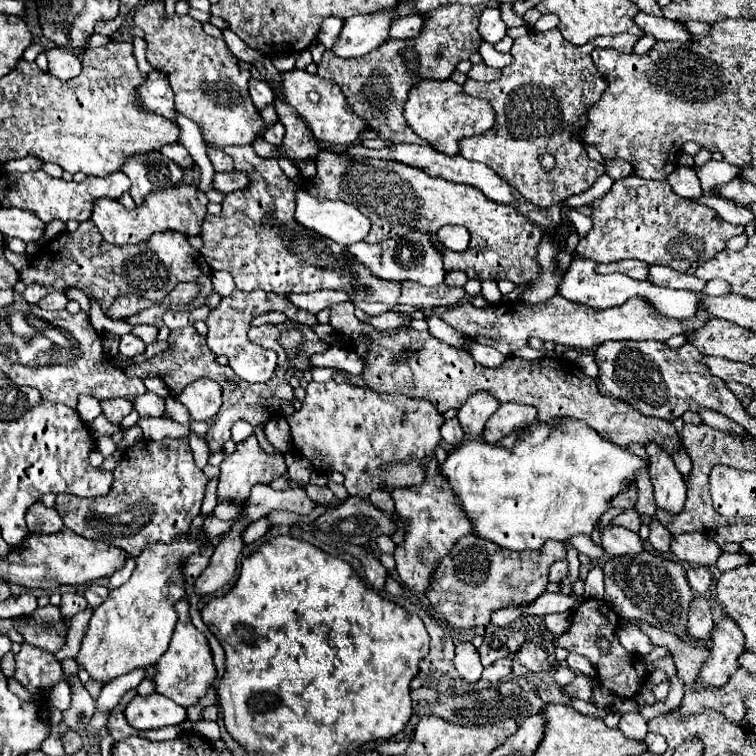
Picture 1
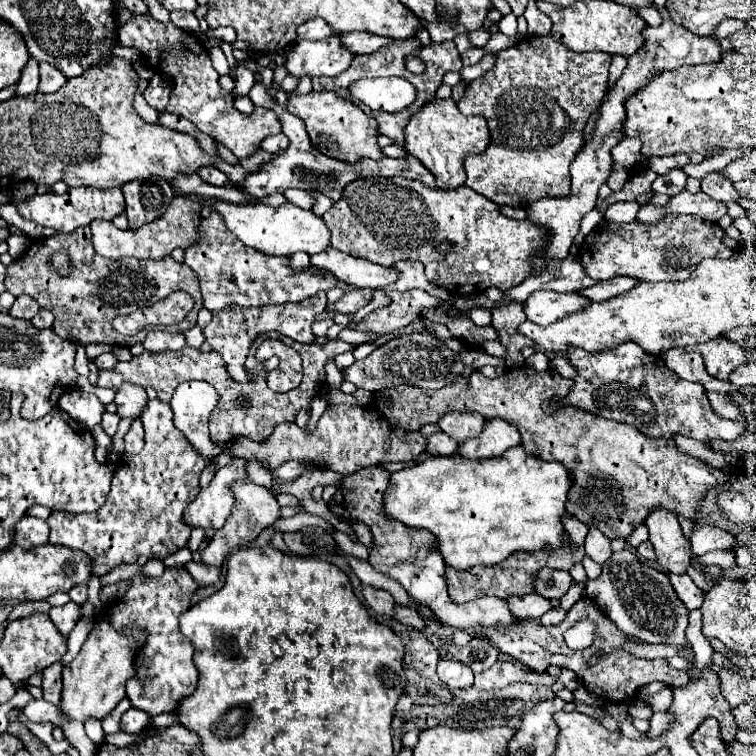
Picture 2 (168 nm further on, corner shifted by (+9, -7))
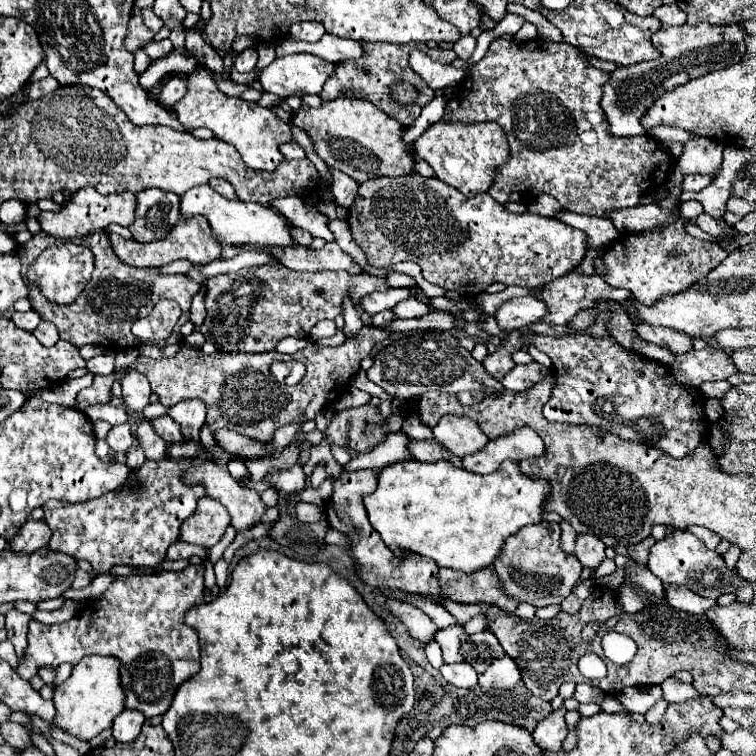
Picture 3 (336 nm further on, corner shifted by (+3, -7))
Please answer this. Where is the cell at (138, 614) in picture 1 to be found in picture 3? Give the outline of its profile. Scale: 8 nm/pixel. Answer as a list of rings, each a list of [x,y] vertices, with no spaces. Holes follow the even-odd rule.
[[[85,656],[71,672],[71,676],[55,688],[55,718],[53,724],[79,740],[91,740],[103,730],[111,728],[113,718],[125,710],[125,694],[121,692],[117,658]]]

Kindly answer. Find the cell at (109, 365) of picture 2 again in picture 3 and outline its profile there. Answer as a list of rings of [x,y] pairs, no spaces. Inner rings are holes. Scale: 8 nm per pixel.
[[[107,352],[107,354],[99,354],[91,360],[87,360],[87,372],[89,374],[101,374],[101,376],[107,376],[113,372],[113,366],[115,366],[115,354],[113,352]]]

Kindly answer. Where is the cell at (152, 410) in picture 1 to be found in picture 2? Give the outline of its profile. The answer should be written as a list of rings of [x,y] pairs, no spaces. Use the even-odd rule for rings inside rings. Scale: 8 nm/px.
[[[123,384],[119,390],[117,390],[117,396],[115,396],[115,402],[117,402],[117,414],[121,418],[131,418],[131,420],[137,420],[141,418],[143,410],[147,408],[147,394],[143,388],[139,386],[131,386],[131,384]]]

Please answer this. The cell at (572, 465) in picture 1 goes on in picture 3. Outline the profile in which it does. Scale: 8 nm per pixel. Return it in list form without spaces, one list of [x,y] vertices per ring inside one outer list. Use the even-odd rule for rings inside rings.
[[[405,460],[389,464],[377,474],[377,490],[367,494],[363,504],[371,526],[379,532],[389,550],[393,550],[395,558],[403,558],[407,552],[411,552],[433,560],[439,568],[471,574],[491,566],[507,536],[517,534],[519,528],[541,520],[541,502],[545,500],[547,492],[549,482],[523,476],[515,462],[503,462],[497,472],[481,476],[469,474],[463,468],[453,468],[449,462],[425,464],[417,460]]]

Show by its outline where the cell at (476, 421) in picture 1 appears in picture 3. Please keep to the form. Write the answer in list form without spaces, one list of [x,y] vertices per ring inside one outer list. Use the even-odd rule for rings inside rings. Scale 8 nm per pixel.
[[[459,416],[441,418],[441,422],[433,428],[433,434],[437,442],[441,442],[451,454],[459,458],[483,450],[489,442],[489,438],[485,438],[477,422]]]

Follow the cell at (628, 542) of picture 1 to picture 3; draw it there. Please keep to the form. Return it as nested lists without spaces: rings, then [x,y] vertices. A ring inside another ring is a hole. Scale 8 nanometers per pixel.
[[[577,534],[575,556],[583,566],[595,570],[605,560],[605,544],[591,534]]]

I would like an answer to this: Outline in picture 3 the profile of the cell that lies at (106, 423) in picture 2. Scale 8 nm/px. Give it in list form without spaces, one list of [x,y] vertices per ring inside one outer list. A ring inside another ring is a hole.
[[[129,424],[125,426],[113,426],[111,432],[107,434],[107,444],[115,452],[127,452],[133,444],[133,434],[129,430]]]

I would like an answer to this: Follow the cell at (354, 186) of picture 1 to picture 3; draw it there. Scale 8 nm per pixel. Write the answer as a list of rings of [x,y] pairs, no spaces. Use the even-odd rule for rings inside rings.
[[[409,174],[401,178],[373,178],[359,186],[359,194],[349,208],[347,224],[355,242],[365,252],[367,260],[375,268],[393,268],[393,264],[403,260],[413,260],[421,266],[423,278],[445,290],[455,290],[461,296],[477,296],[485,292],[493,282],[503,282],[505,286],[527,286],[543,288],[555,278],[561,278],[575,270],[585,252],[587,236],[555,218],[545,218],[537,214],[511,214],[489,194],[477,194],[477,198],[463,198],[457,190],[443,184],[437,178],[423,178],[419,174]]]

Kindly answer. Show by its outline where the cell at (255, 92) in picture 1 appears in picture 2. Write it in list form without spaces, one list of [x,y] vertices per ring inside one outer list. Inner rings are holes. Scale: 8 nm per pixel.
[[[239,64],[237,70],[231,70],[229,74],[235,80],[235,88],[233,88],[231,94],[233,96],[247,96],[249,90],[253,88],[253,84],[255,84],[255,78],[251,76],[251,72],[243,64]]]

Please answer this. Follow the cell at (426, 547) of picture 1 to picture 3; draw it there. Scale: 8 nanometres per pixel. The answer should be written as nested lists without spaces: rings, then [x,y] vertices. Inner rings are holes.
[[[357,470],[357,472],[343,472],[333,480],[333,496],[331,502],[327,502],[325,506],[325,514],[327,514],[327,522],[331,528],[343,532],[349,542],[351,542],[351,558],[353,562],[359,564],[357,568],[357,576],[379,590],[403,590],[409,594],[433,594],[433,596],[443,596],[439,586],[437,586],[437,564],[425,560],[425,558],[413,558],[409,554],[409,558],[397,562],[397,558],[393,558],[393,552],[385,546],[385,542],[381,542],[381,536],[373,530],[373,526],[369,526],[369,518],[365,514],[365,506],[361,506],[361,498],[369,492],[375,490],[377,486],[377,472],[373,470]]]

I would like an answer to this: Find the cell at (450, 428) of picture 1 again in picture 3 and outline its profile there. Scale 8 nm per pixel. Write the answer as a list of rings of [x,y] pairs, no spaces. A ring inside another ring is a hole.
[[[435,438],[433,440],[411,440],[407,444],[407,450],[411,454],[413,460],[417,462],[439,462],[439,460],[447,460],[453,466],[461,466],[461,460],[457,456],[451,456]]]

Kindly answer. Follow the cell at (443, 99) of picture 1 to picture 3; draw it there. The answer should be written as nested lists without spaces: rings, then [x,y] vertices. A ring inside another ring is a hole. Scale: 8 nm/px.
[[[435,122],[415,140],[413,150],[415,150],[415,154],[421,160],[425,160],[435,170],[435,176],[441,182],[453,186],[455,190],[459,190],[467,198],[473,198],[475,194],[487,192],[493,186],[495,170],[509,160],[507,136],[505,136],[503,128],[499,124],[495,124],[495,122],[483,122],[483,124],[447,124],[447,122]]]

